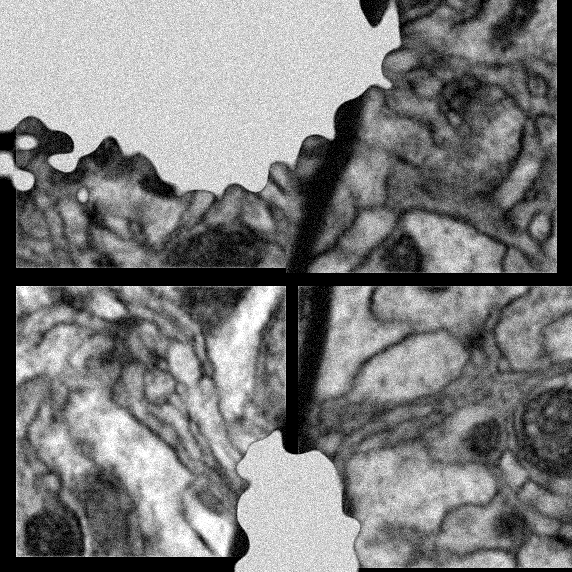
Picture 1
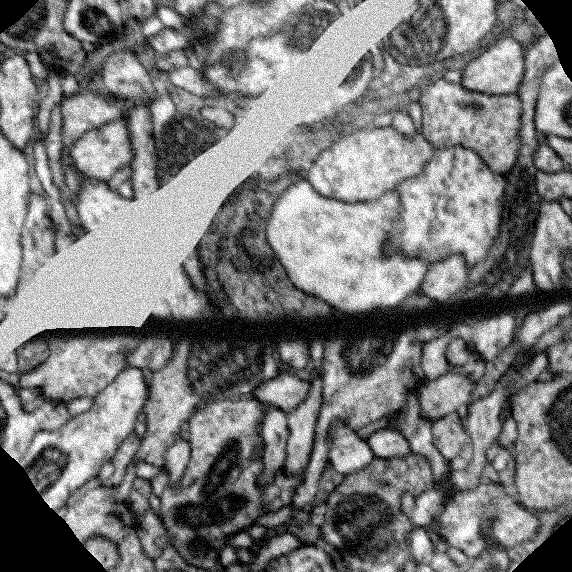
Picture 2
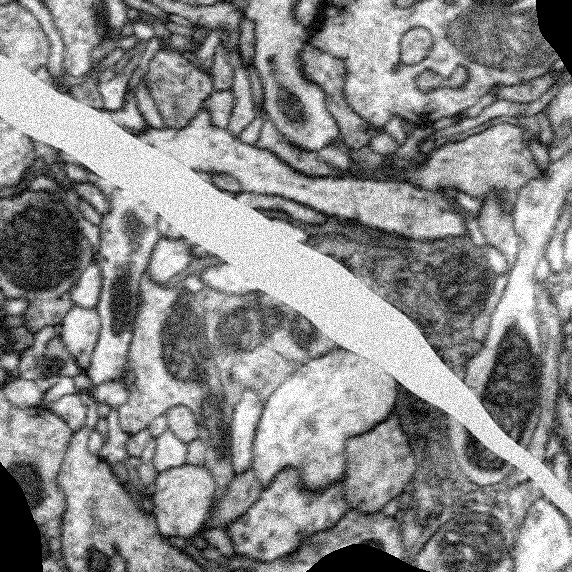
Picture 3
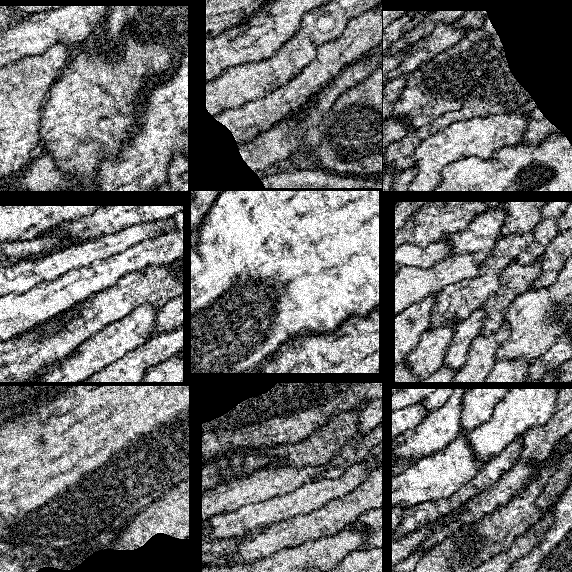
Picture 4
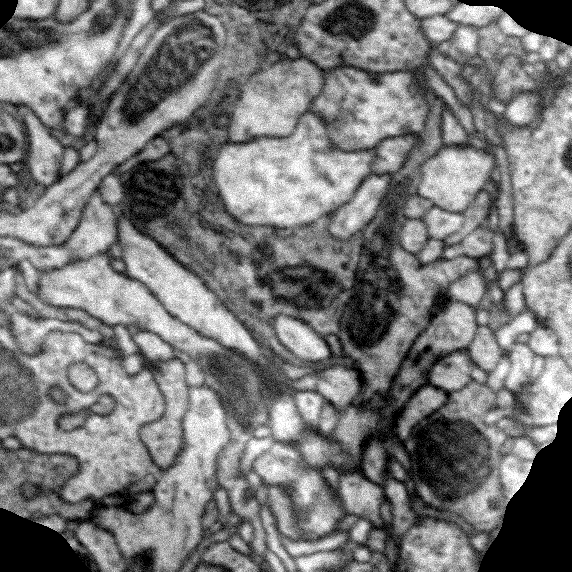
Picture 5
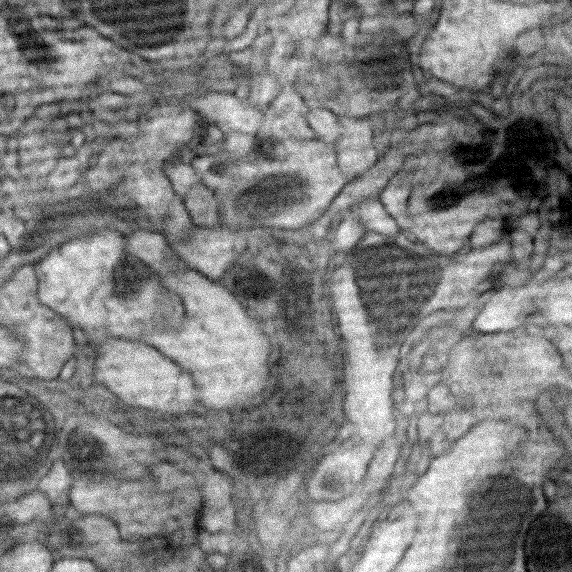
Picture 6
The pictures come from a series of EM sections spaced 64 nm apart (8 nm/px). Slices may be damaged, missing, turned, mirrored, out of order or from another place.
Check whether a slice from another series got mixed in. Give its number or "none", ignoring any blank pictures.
4

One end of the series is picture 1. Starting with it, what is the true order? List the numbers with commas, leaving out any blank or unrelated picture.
1, 6, 2, 5, 3

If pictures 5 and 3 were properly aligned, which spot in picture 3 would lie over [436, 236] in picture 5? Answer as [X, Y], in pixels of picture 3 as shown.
[167, 431]

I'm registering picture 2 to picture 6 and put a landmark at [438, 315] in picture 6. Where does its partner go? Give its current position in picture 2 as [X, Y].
[170, 352]

